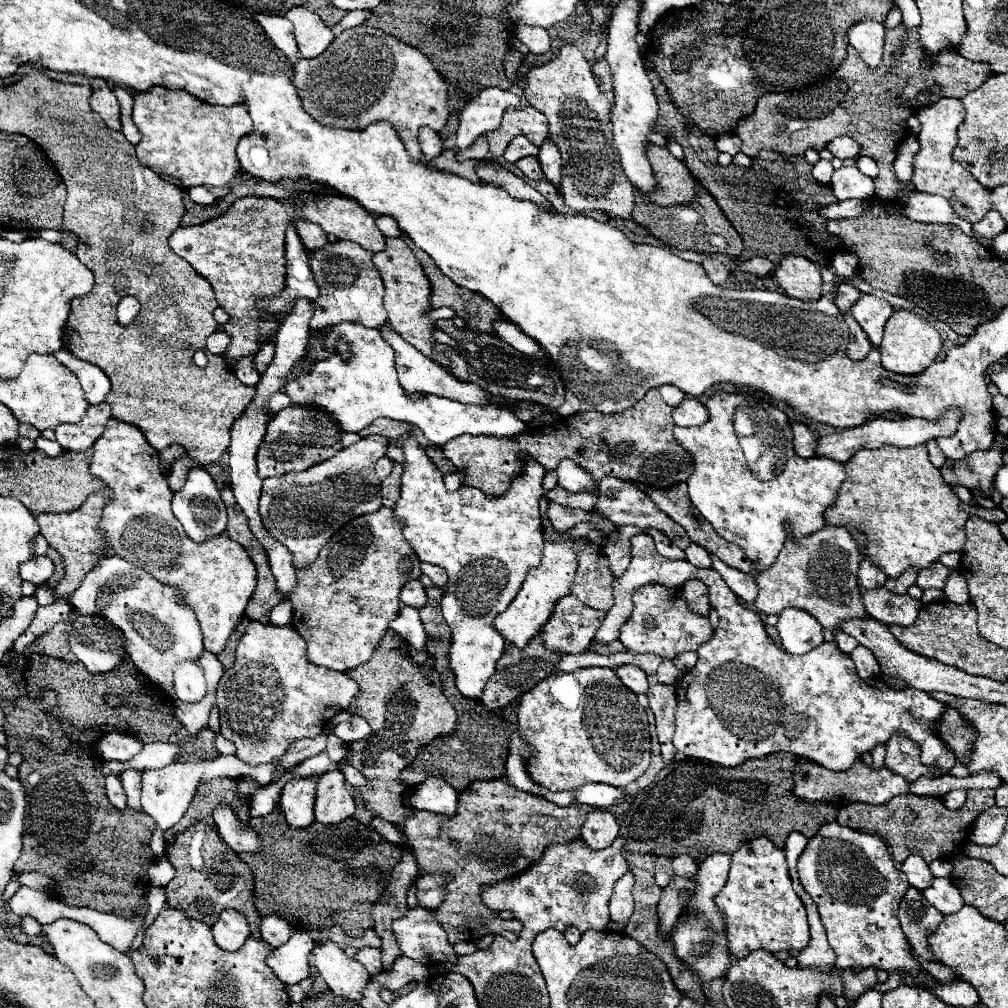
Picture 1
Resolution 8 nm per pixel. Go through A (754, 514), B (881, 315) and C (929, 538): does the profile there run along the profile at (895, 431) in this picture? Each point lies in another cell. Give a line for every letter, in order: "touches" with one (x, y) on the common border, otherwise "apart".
A: touches (831, 458)
B: apart
C: touches (884, 446)

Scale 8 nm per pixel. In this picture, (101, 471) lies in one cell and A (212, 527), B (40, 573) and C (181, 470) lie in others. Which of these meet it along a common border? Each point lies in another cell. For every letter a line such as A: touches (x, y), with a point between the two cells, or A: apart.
A: touches (183, 527)
B: apart
C: touches (168, 486)

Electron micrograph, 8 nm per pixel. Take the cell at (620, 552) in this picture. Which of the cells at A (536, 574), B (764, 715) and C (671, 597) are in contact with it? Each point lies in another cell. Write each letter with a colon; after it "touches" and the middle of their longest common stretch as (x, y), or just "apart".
A: apart
B: touches (630, 554)
C: apart

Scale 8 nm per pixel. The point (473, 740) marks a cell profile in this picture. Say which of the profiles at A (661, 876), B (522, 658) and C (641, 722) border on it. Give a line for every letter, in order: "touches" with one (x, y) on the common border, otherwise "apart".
A: apart
B: touches (488, 708)
C: touches (517, 717)

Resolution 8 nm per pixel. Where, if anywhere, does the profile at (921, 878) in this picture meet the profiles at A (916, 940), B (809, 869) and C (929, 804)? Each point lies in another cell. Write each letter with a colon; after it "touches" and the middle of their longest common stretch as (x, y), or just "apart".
A: touches (916, 888)
B: touches (905, 875)
C: touches (919, 856)

